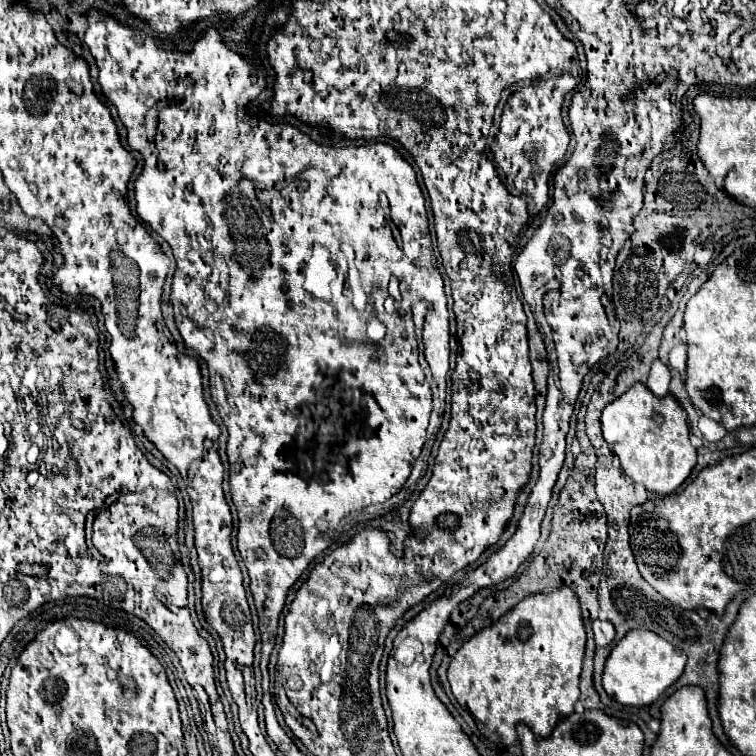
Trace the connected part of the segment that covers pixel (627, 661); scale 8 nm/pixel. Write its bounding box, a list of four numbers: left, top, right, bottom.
[603,630,685,706]

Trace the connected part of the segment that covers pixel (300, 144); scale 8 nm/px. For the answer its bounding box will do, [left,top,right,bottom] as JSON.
[85,10,433,648]

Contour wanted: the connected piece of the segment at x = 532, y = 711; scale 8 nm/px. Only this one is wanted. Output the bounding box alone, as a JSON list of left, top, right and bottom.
[447,586,585,744]

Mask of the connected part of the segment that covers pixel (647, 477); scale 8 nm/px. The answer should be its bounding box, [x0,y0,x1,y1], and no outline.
[601,384,697,496]

